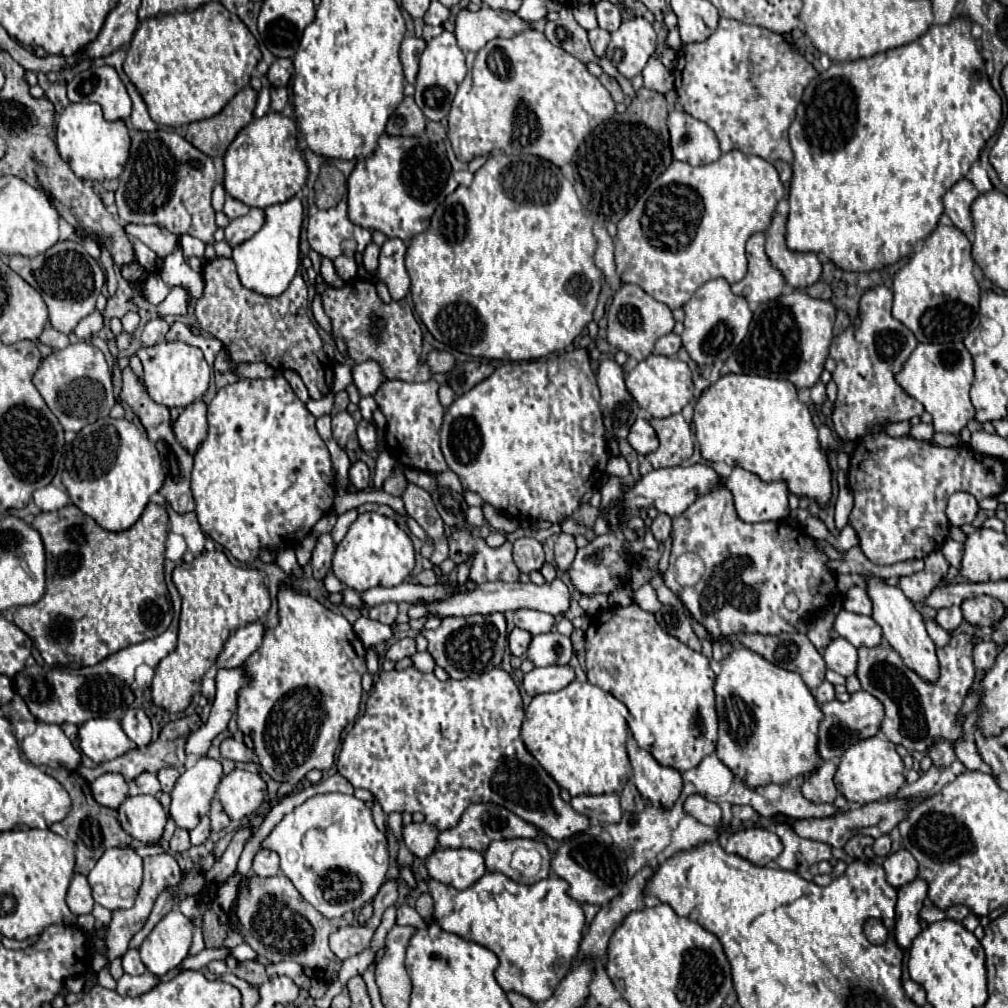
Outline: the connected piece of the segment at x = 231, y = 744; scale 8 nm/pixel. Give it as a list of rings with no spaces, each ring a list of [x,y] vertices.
[[[225,739],[221,743],[221,757],[233,759],[233,761],[251,761],[251,749],[245,747],[245,743],[239,743],[235,739]]]

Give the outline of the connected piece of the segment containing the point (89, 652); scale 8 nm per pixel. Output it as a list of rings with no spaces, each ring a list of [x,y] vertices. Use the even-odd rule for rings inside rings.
[[[149,503],[149,505],[145,507],[143,515],[139,517],[139,521],[137,521],[131,529],[121,531],[121,533],[105,531],[105,529],[99,527],[89,515],[85,515],[83,511],[79,511],[79,515],[77,515],[77,511],[79,511],[79,509],[77,509],[75,505],[67,505],[67,507],[59,509],[59,511],[39,513],[39,515],[35,517],[35,521],[31,523],[31,525],[39,531],[39,535],[41,535],[41,539],[43,539],[43,545],[45,545],[45,553],[47,553],[47,589],[45,589],[45,595],[43,595],[37,603],[17,607],[17,611],[15,611],[15,615],[13,615],[15,625],[17,625],[23,633],[27,633],[27,635],[31,637],[31,641],[33,641],[35,647],[39,649],[43,661],[49,663],[51,667],[55,667],[55,665],[59,665],[59,663],[69,663],[69,661],[75,661],[75,659],[79,659],[83,665],[97,665],[97,663],[103,661],[105,657],[109,657],[109,655],[113,655],[113,653],[117,653],[117,651],[121,651],[121,649],[125,649],[125,647],[129,647],[129,645],[133,645],[133,643],[141,643],[141,641],[145,641],[145,639],[153,639],[153,637],[165,633],[167,627],[171,625],[171,603],[169,603],[169,595],[167,595],[167,587],[165,587],[165,579],[163,579],[165,539],[167,539],[167,511],[165,511],[165,507],[159,507],[159,505],[155,505],[155,503]],[[49,627],[55,629],[57,633],[65,633],[65,637],[61,637],[61,639],[55,641],[55,639],[49,635]]]

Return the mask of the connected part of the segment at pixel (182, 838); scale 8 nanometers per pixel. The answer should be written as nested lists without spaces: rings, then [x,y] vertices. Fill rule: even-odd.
[[[177,827],[169,843],[171,843],[171,851],[187,851],[191,847],[191,843],[189,843],[189,831]]]

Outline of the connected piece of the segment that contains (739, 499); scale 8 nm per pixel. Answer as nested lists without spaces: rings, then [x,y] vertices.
[[[733,467],[727,477],[721,477],[721,485],[733,493],[735,511],[745,523],[781,521],[789,515],[789,491],[783,481],[763,483],[743,467]]]

